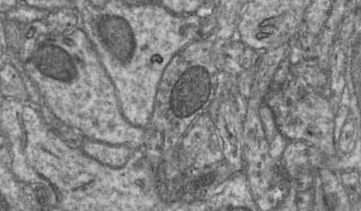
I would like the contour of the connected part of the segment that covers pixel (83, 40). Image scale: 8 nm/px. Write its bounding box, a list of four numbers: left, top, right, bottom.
[17,20,145,150]

